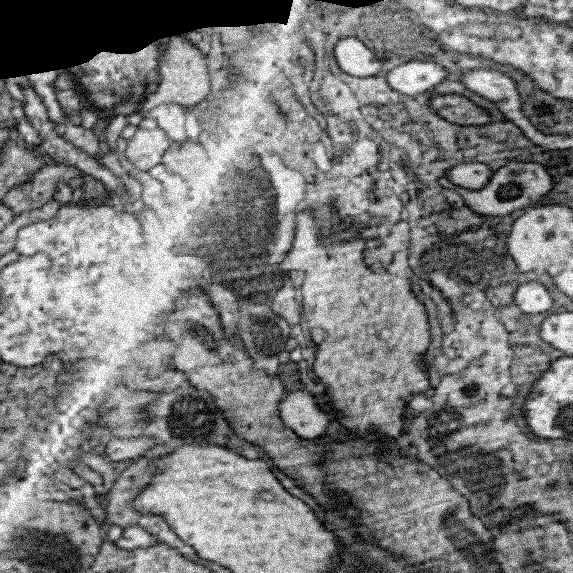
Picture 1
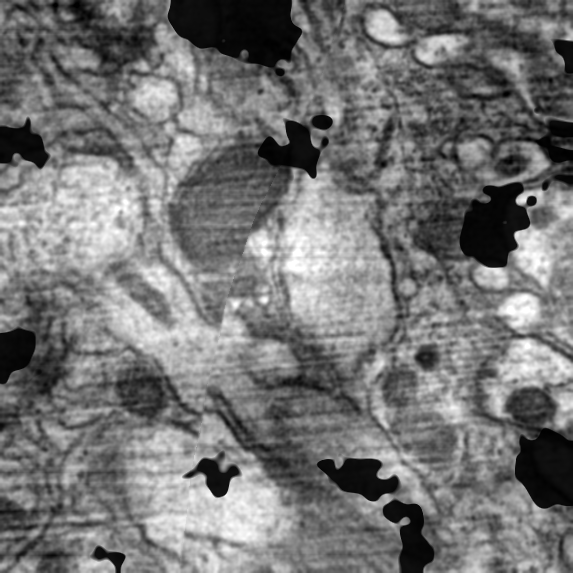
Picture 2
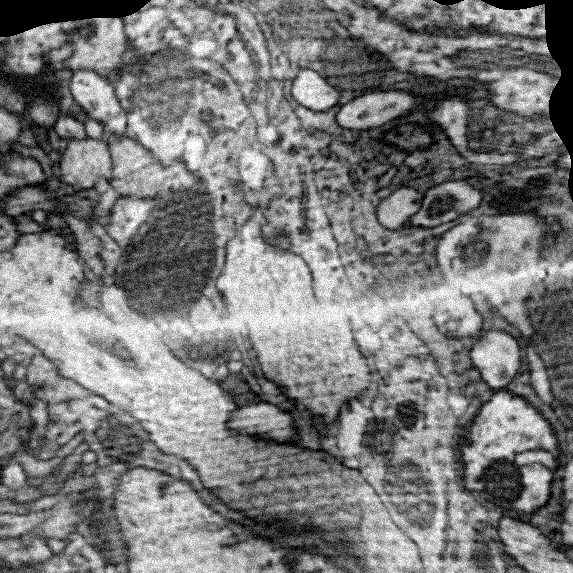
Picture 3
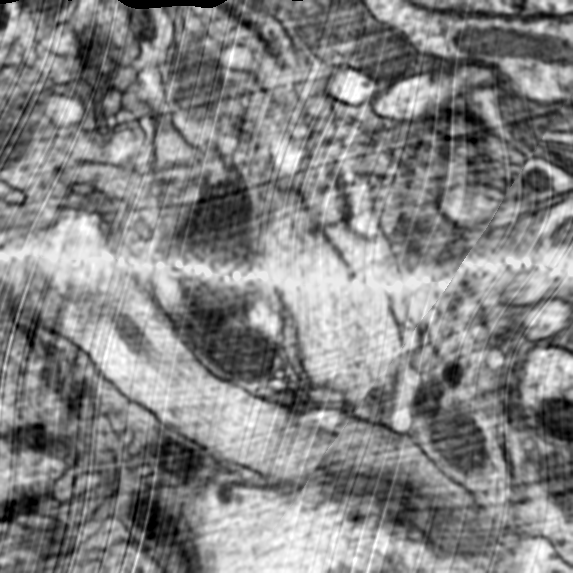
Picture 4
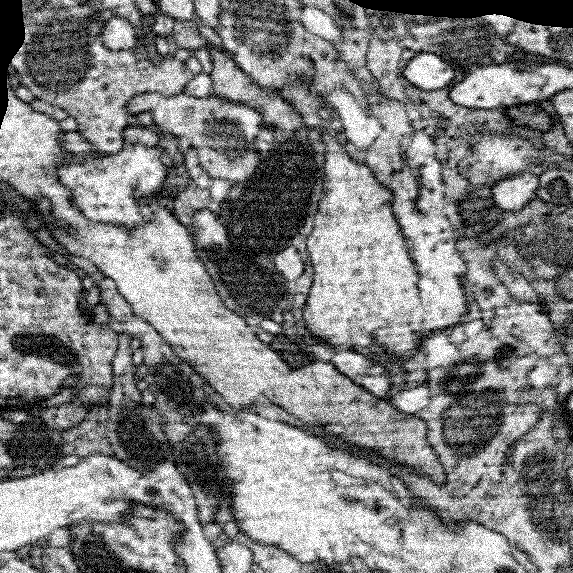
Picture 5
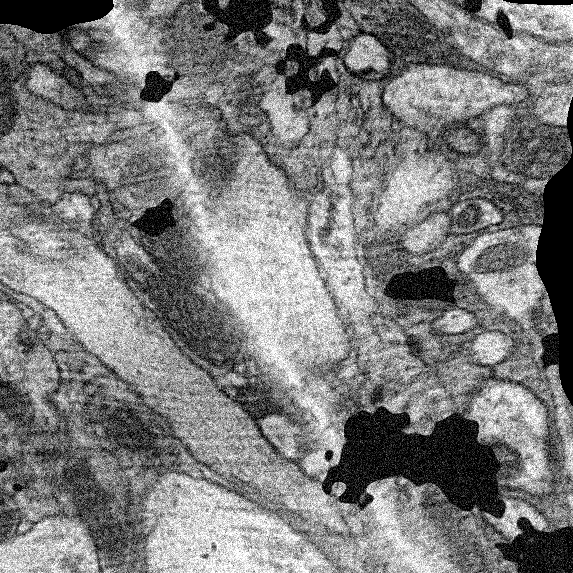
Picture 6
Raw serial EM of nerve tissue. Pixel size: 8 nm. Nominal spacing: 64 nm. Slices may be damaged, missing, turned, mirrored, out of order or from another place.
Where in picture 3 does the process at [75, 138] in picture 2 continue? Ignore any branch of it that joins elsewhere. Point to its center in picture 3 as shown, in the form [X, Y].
[27, 226]

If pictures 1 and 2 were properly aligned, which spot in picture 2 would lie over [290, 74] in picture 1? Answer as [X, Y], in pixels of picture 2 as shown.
[305, 56]

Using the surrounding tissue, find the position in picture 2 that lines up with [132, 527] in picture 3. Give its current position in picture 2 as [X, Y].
[151, 482]

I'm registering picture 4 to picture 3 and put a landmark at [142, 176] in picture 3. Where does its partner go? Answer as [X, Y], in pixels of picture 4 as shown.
[183, 167]

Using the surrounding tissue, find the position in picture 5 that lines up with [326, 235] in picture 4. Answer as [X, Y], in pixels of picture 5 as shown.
[392, 211]

